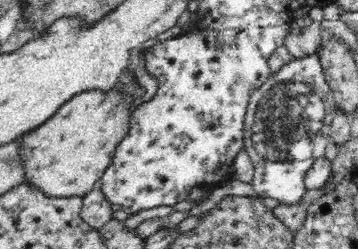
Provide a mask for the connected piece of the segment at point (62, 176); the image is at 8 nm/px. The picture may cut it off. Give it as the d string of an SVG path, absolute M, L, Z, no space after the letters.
M117 86L109 91L89 90L73 95L67 103L61 105L55 112L55 115L45 121L41 128L27 133L18 141L19 158L23 160L25 166L25 184L31 184L45 193L49 197L73 197L83 196L88 191L96 188L105 173L105 169L111 165L117 146L119 146L125 137L128 137L130 131L129 115L134 109L131 105L135 101L135 96L129 93L119 92Z

